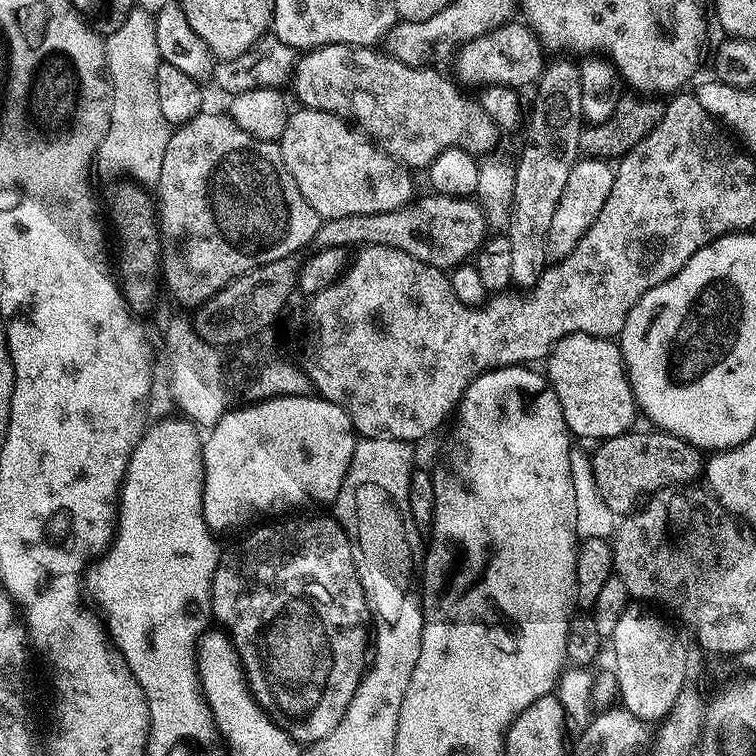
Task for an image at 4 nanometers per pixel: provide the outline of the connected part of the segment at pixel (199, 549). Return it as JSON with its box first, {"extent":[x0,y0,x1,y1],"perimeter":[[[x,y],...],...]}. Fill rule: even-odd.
{"extent":[86,418,221,746],"perimeter":[[[183,418],[176,420],[160,420],[157,424],[149,423],[144,430],[144,436],[138,446],[130,454],[124,483],[120,485],[118,497],[118,519],[114,525],[112,543],[99,558],[93,559],[86,568],[86,592],[100,603],[104,616],[108,619],[106,632],[114,645],[115,651],[122,657],[124,664],[131,672],[133,681],[140,687],[140,691],[148,703],[148,722],[150,736],[153,741],[172,740],[168,742],[188,742],[197,740],[200,746],[208,746],[217,739],[216,723],[212,720],[212,712],[204,701],[204,694],[200,691],[200,676],[196,672],[196,643],[202,633],[206,631],[212,616],[212,579],[216,567],[220,564],[221,545],[216,545],[217,537],[206,526],[202,494],[204,493],[204,449],[202,447],[202,432],[192,421]]]}

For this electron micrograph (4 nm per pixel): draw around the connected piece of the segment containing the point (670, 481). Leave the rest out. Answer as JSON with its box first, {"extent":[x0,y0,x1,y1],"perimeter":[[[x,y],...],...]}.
{"extent":[591,430,702,514],"perimeter":[[[633,430],[609,440],[601,440],[595,445],[596,453],[591,453],[594,486],[610,510],[627,514],[637,507],[638,502],[674,484],[690,484],[702,472],[702,452],[687,440],[671,436],[668,432]]]}

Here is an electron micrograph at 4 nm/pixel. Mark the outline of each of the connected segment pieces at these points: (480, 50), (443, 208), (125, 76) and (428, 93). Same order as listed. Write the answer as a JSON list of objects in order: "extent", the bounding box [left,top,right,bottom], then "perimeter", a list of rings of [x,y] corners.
[{"extent":[454,23,546,90],"perimeter":[[[506,23],[498,29],[494,29],[493,32],[464,45],[455,57],[454,65],[456,64],[461,78],[466,83],[501,84],[517,90],[523,89],[523,84],[535,85],[540,75],[544,73],[546,49],[527,23],[519,23]]]},{"extent":[315,195,490,270],"perimeter":[[[427,195],[418,204],[410,202],[397,212],[324,220],[316,232],[315,247],[349,250],[354,244],[390,246],[441,270],[471,261],[490,235],[490,225],[480,204],[466,196]]]},{"extent":[94,6,173,186],"perimeter":[[[140,6],[133,7],[132,11],[125,16],[124,21],[117,26],[117,28],[111,29],[107,33],[104,40],[104,62],[106,65],[106,71],[108,73],[108,80],[112,83],[112,105],[110,106],[110,126],[106,130],[106,138],[102,138],[102,142],[98,146],[96,151],[96,158],[94,161],[94,168],[97,173],[99,172],[120,172],[116,174],[125,174],[132,177],[134,180],[141,182],[146,186],[152,186],[159,181],[162,174],[162,158],[166,158],[166,142],[170,142],[173,129],[166,122],[166,118],[162,118],[162,110],[158,106],[158,66],[162,63],[160,55],[158,54],[158,42],[154,38],[154,26],[156,25],[156,17],[150,11],[140,8]]]},{"extent":[290,44,494,169],"perimeter":[[[327,44],[305,51],[296,61],[290,88],[296,91],[299,103],[319,112],[335,112],[353,125],[359,126],[388,155],[409,169],[427,169],[442,154],[442,150],[461,148],[473,154],[493,151],[494,125],[490,114],[482,110],[479,99],[463,96],[435,67],[415,68],[398,62],[387,51],[375,47],[356,48],[353,44]]]}]

